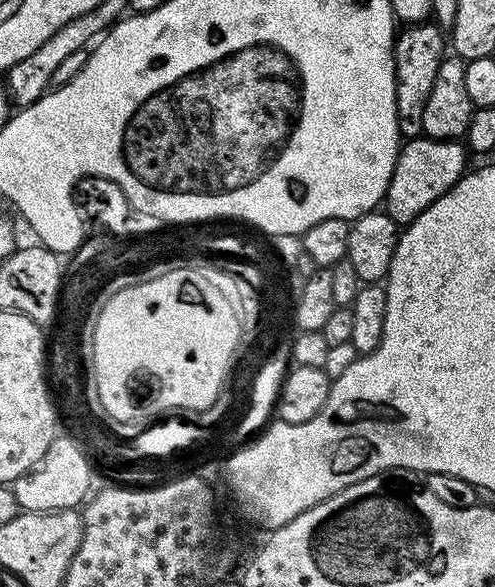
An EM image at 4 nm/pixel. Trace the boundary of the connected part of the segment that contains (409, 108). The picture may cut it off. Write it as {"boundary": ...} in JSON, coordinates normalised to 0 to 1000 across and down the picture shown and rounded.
{"boundary":[[[873,36],[826,41],[800,60],[794,75],[794,121],[798,123],[798,198],[802,227],[812,237],[844,233],[855,218],[855,191],[871,150],[879,143],[879,128],[887,109],[903,97],[903,65],[893,46]]]}

